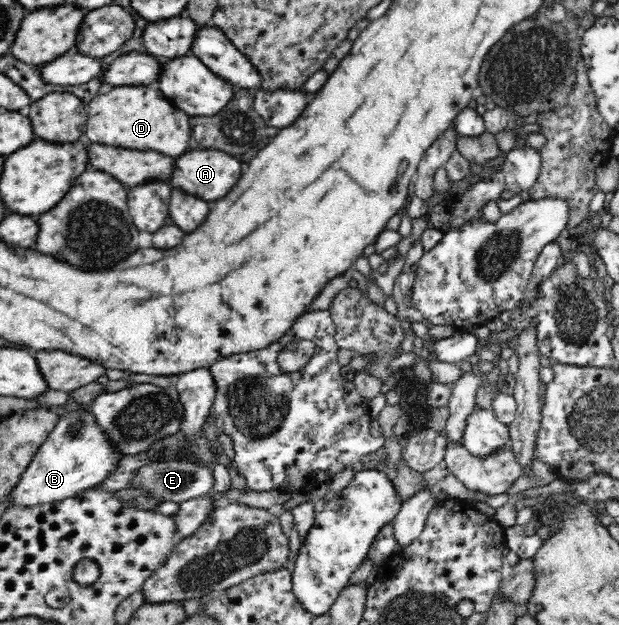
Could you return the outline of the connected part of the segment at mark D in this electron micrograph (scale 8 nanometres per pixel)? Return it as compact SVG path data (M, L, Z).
M124 85L95 97L86 107L89 115L87 135L93 143L105 143L123 149L159 151L169 157L189 151L189 115L173 107L159 89Z

